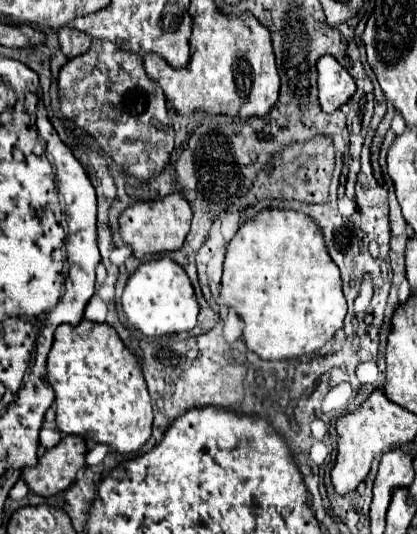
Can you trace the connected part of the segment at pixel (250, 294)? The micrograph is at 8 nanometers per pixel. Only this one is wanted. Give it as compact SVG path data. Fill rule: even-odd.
M290 209L260 211L252 221L238 229L226 249L220 301L228 309L234 309L244 321L242 339L246 347L260 359L272 361L288 361L290 357L316 353L334 337L346 317L346 299L342 295L340 271L326 251L322 231L308 215Z

